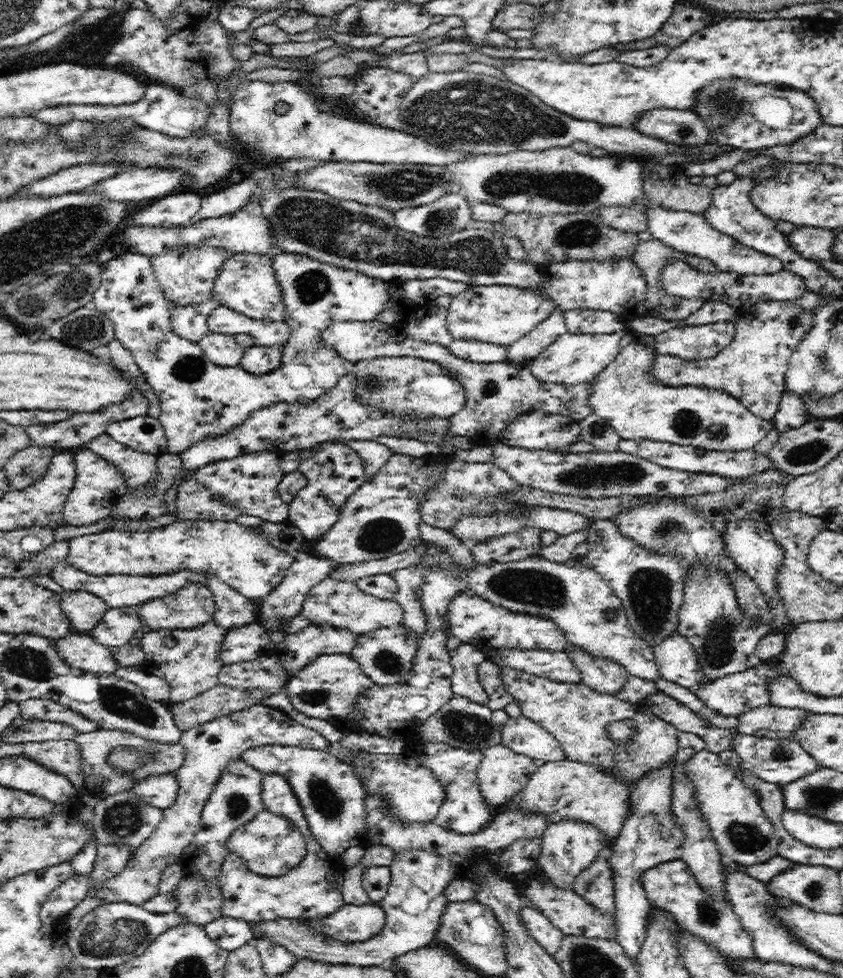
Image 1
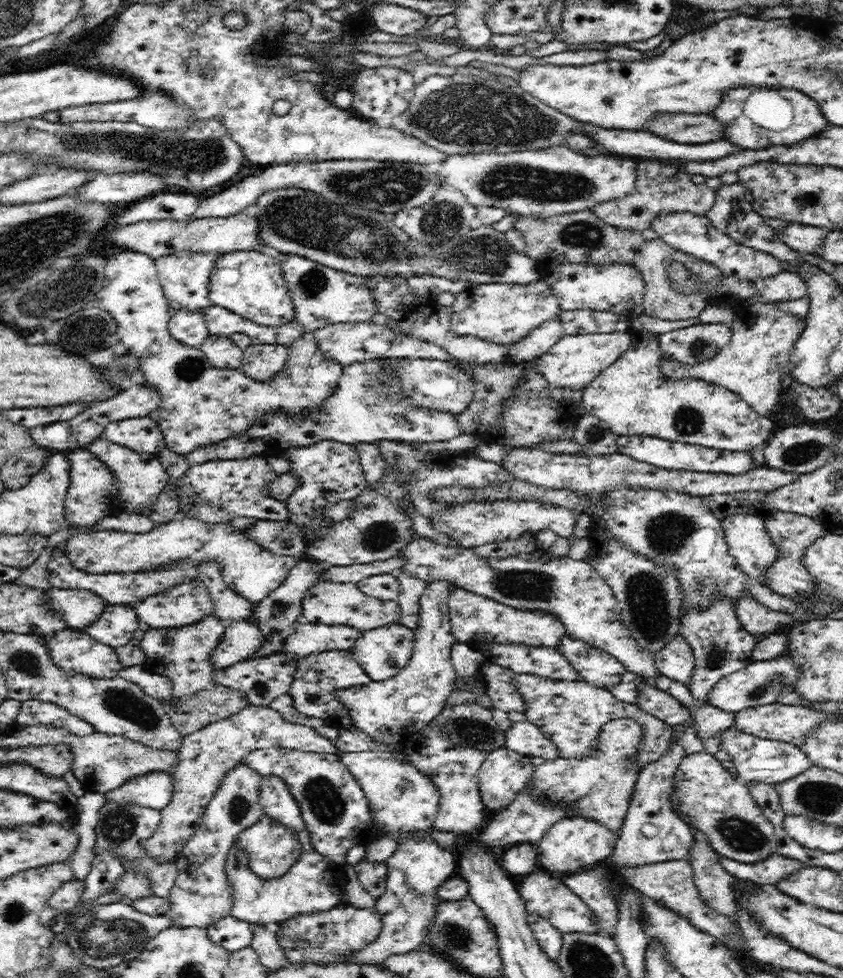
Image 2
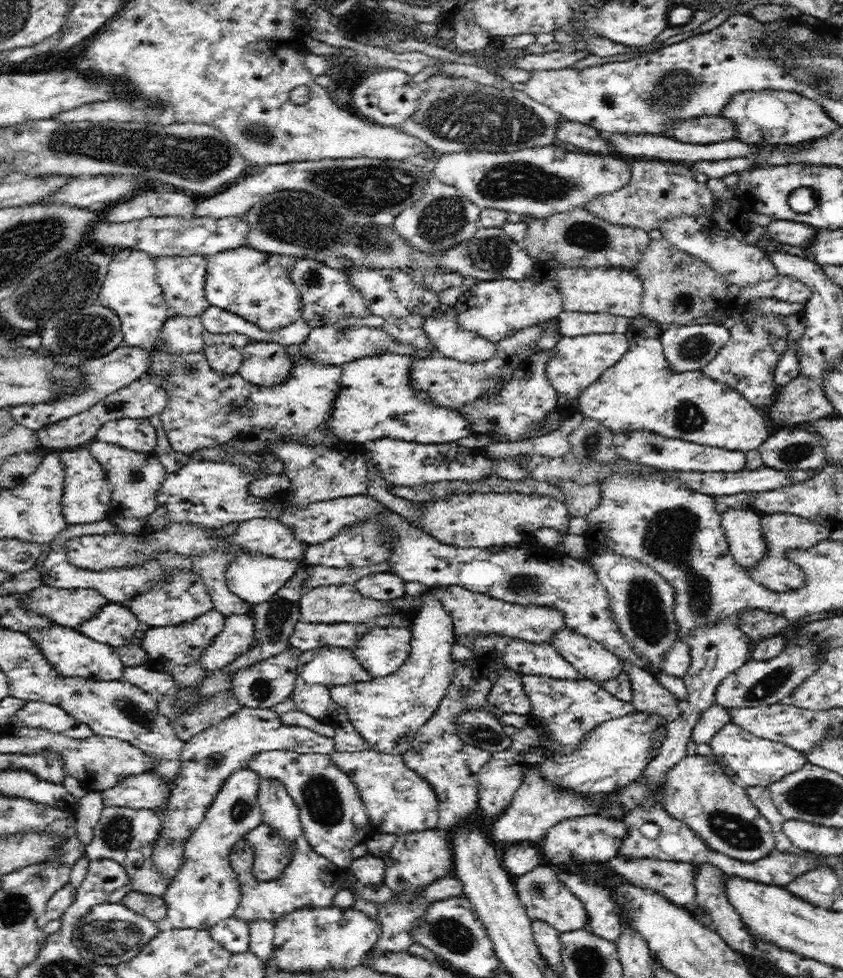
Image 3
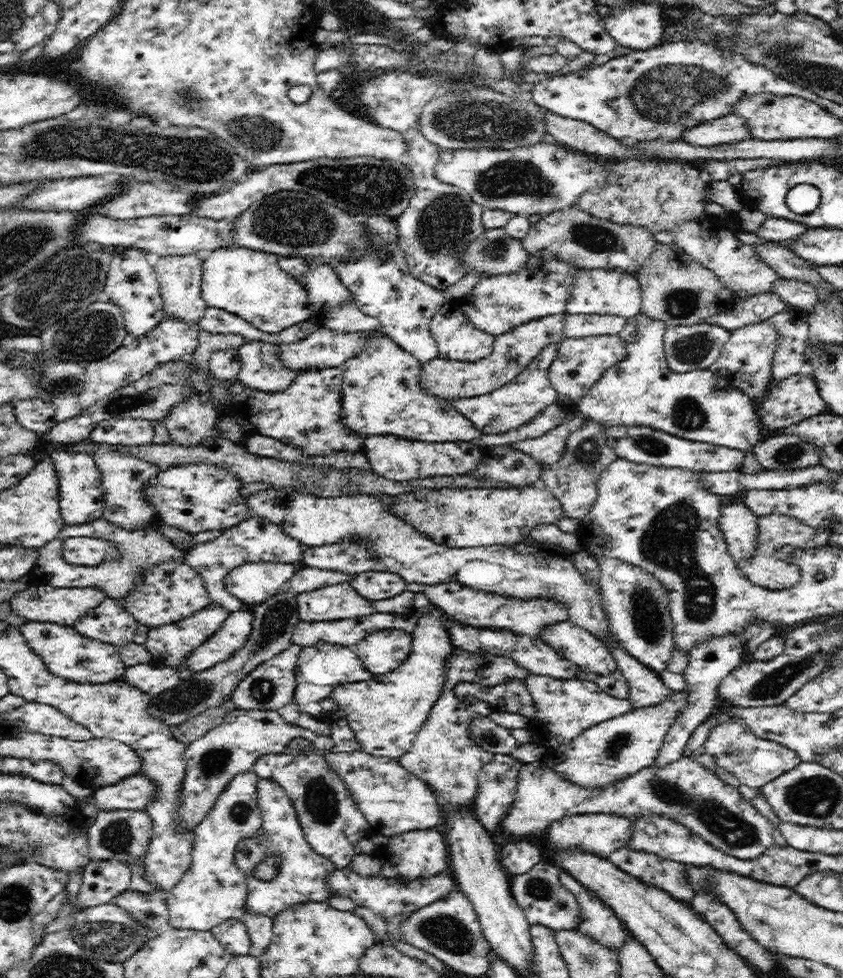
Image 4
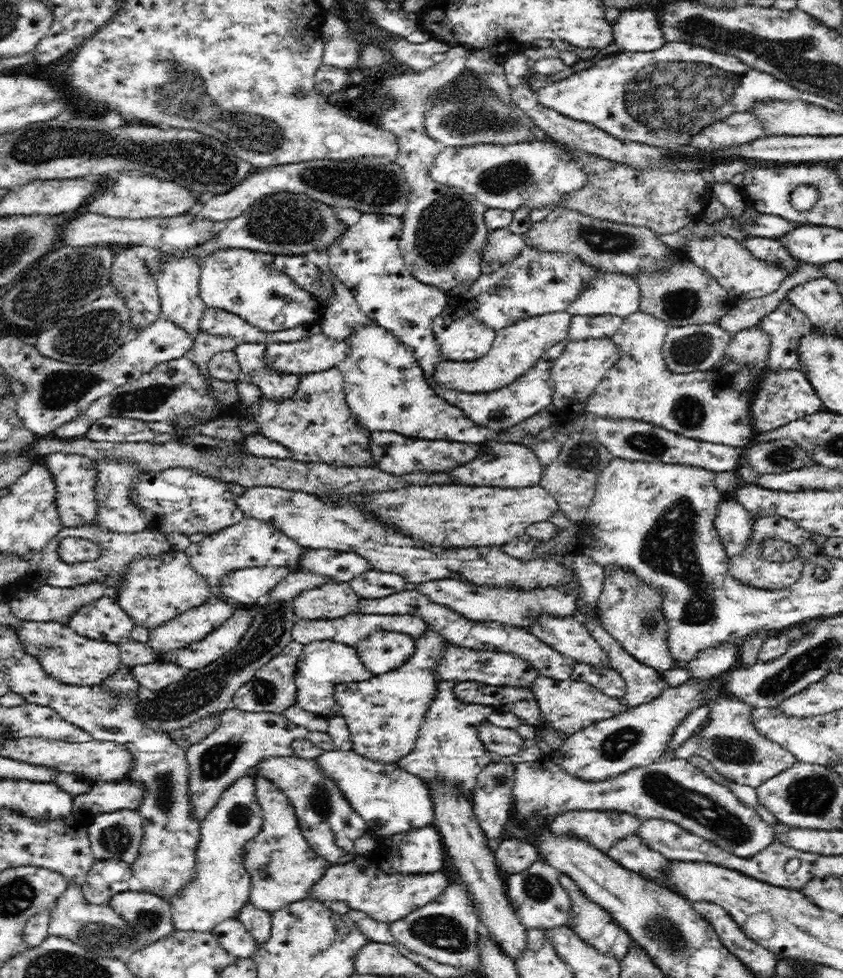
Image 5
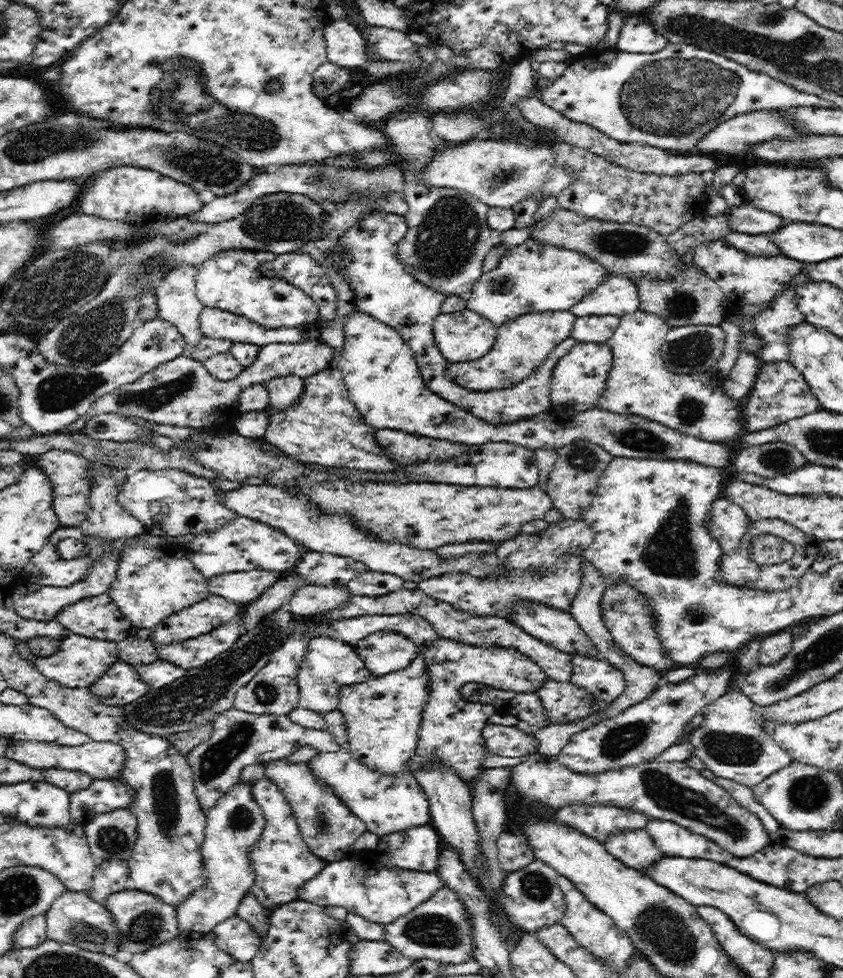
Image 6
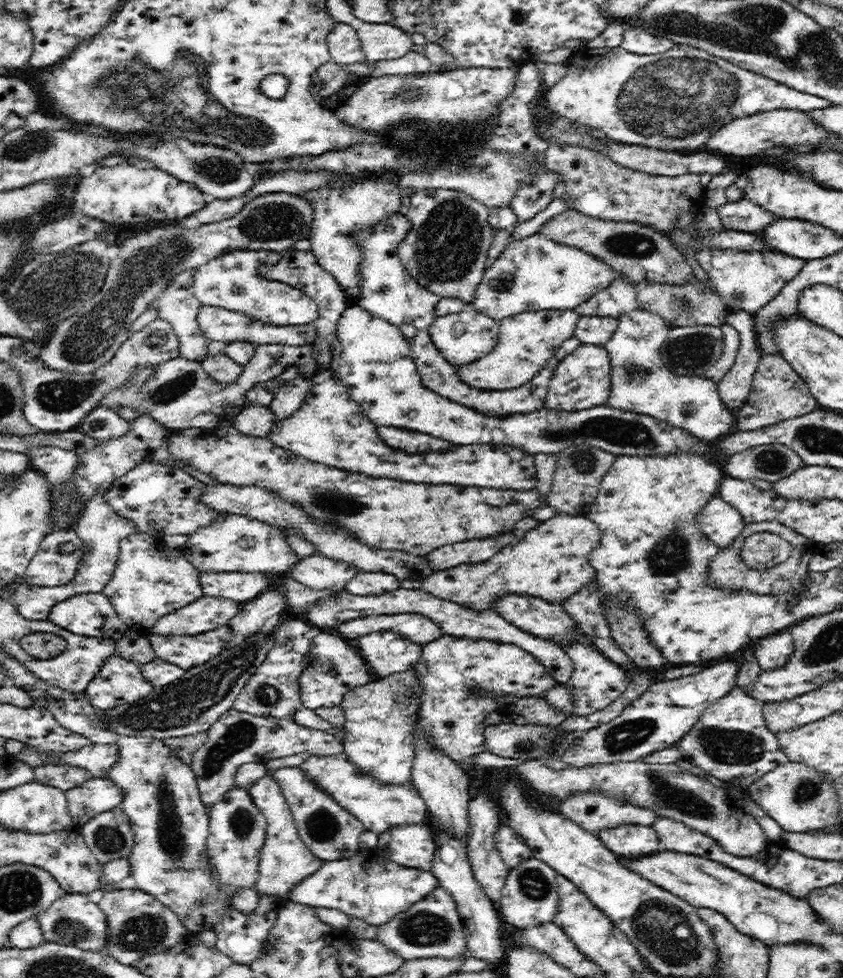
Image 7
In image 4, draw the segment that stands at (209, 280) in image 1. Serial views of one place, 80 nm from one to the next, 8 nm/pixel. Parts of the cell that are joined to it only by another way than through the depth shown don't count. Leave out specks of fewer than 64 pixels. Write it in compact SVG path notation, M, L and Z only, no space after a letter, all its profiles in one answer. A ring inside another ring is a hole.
M196 253L187 255L168 255L160 257L154 265L158 282L161 286L161 295L164 299L166 315L172 318L181 318L186 322L199 320L208 308L208 303L202 298L203 261Z

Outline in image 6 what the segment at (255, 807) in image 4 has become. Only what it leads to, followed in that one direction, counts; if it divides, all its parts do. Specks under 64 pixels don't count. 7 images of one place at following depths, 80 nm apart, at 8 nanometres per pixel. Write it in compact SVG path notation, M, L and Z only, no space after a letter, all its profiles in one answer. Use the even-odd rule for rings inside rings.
M240 779L228 792L220 795L204 820L204 840L200 844L200 861L204 869L202 884L188 892L182 902L173 905L178 930L210 933L216 925L237 914L240 903L254 884L248 848L258 840L264 824L265 817L256 802L252 783Z

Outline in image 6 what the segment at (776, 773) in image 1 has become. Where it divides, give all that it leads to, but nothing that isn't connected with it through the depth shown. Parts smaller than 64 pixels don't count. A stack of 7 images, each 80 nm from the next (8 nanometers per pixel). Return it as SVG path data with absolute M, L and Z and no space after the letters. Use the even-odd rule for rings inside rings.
M734 688L705 706L704 722L689 738L694 745L695 755L705 763L705 768L738 784L755 787L794 762L787 750L780 748L760 729L758 721L762 718L762 710Z

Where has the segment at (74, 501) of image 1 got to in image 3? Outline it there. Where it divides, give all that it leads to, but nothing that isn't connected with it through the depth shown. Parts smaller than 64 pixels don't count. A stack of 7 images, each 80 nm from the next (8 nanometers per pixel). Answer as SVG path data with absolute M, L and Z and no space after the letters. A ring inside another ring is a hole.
M88 446L60 453L66 467L66 486L63 496L63 515L68 525L91 525L107 519L112 512L110 487L107 471L102 463L94 458Z

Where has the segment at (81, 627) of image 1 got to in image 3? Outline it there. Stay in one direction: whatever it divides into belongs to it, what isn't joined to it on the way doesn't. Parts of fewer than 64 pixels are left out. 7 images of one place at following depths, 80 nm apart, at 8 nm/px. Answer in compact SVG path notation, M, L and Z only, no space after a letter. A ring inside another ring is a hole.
M42 585L32 591L32 607L58 624L78 629L100 614L110 602L92 589L58 589Z

